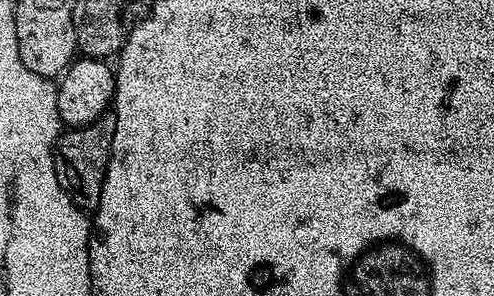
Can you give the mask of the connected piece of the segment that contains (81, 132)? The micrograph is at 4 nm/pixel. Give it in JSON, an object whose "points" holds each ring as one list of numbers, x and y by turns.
{"points":[[105,115,94,123,78,125,60,134,54,150,58,183,62,183,62,187,70,195,70,199,74,199,74,203,79,209,94,211,100,205,115,130,115,116]]}

